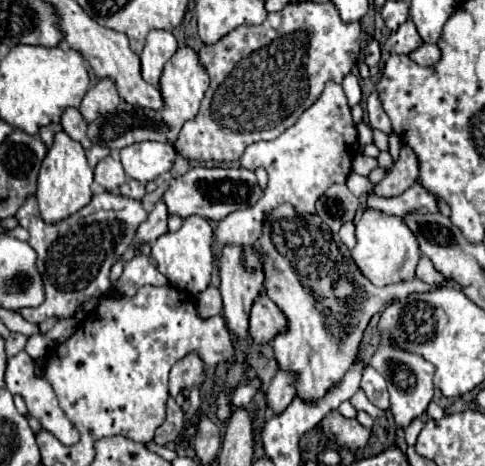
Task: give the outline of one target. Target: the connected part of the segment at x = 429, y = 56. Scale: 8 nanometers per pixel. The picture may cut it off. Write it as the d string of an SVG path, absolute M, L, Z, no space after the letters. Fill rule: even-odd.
M425 42L425 44L419 46L419 50L413 50L409 54L409 58L413 62L417 62L419 66L433 66L441 58L441 52L439 52L439 48L435 44L427 44Z

